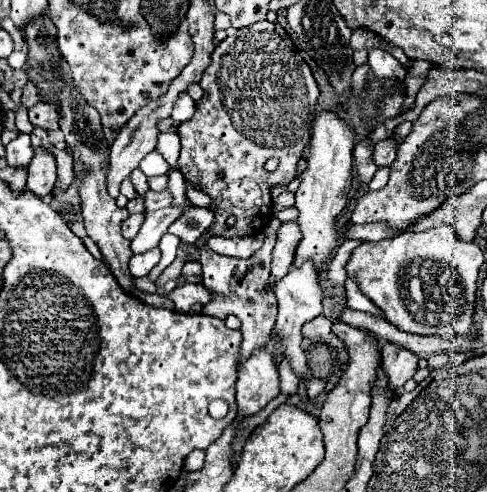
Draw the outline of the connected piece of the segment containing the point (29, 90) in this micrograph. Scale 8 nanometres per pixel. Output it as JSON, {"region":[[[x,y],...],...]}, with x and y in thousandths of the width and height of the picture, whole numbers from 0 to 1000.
{"region":[[[57,161],[57,169],[49,173],[49,189],[45,189],[45,213],[49,213],[53,222],[62,222],[62,217],[70,217],[70,213],[82,209],[82,205],[86,205],[82,181]]]}

